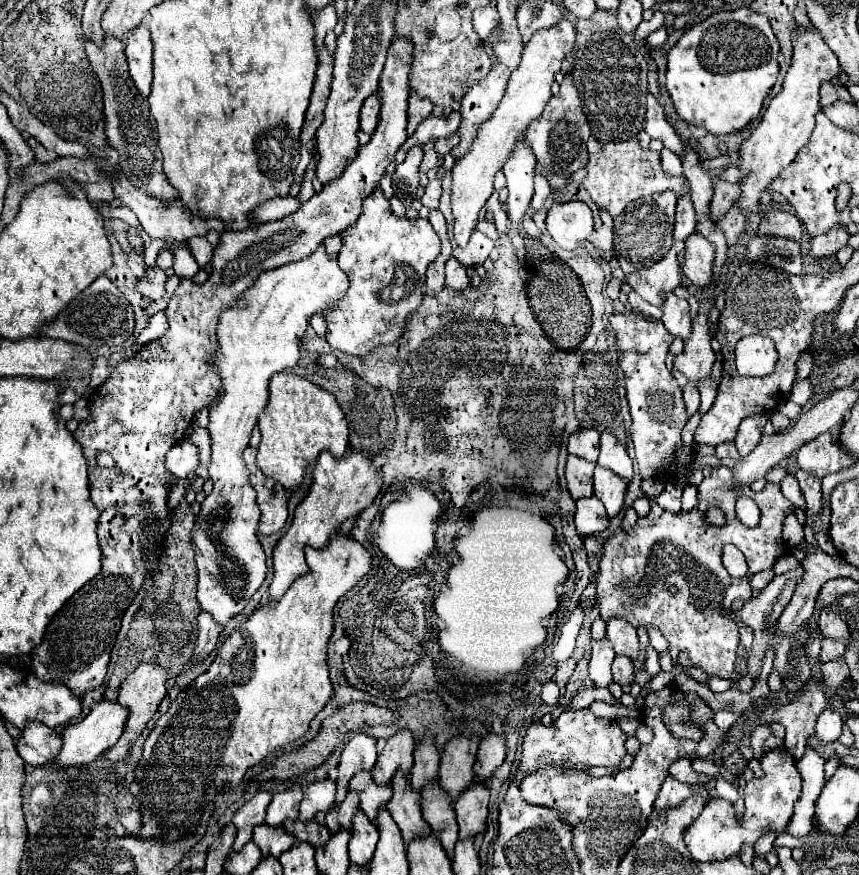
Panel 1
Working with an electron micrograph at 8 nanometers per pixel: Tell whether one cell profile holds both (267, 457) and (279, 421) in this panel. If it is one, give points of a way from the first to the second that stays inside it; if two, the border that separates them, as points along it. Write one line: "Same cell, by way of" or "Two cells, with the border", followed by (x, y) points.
Same cell, by way of (267, 454)

